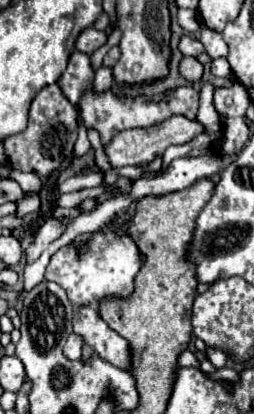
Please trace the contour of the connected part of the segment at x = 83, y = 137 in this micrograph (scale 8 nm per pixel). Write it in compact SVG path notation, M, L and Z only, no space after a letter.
M79 118L79 138L77 138L73 156L75 156L75 158L83 158L83 156L89 154L89 150L91 150L91 144L89 144L89 140L87 140L87 130L85 130L85 126L81 124L81 118Z

